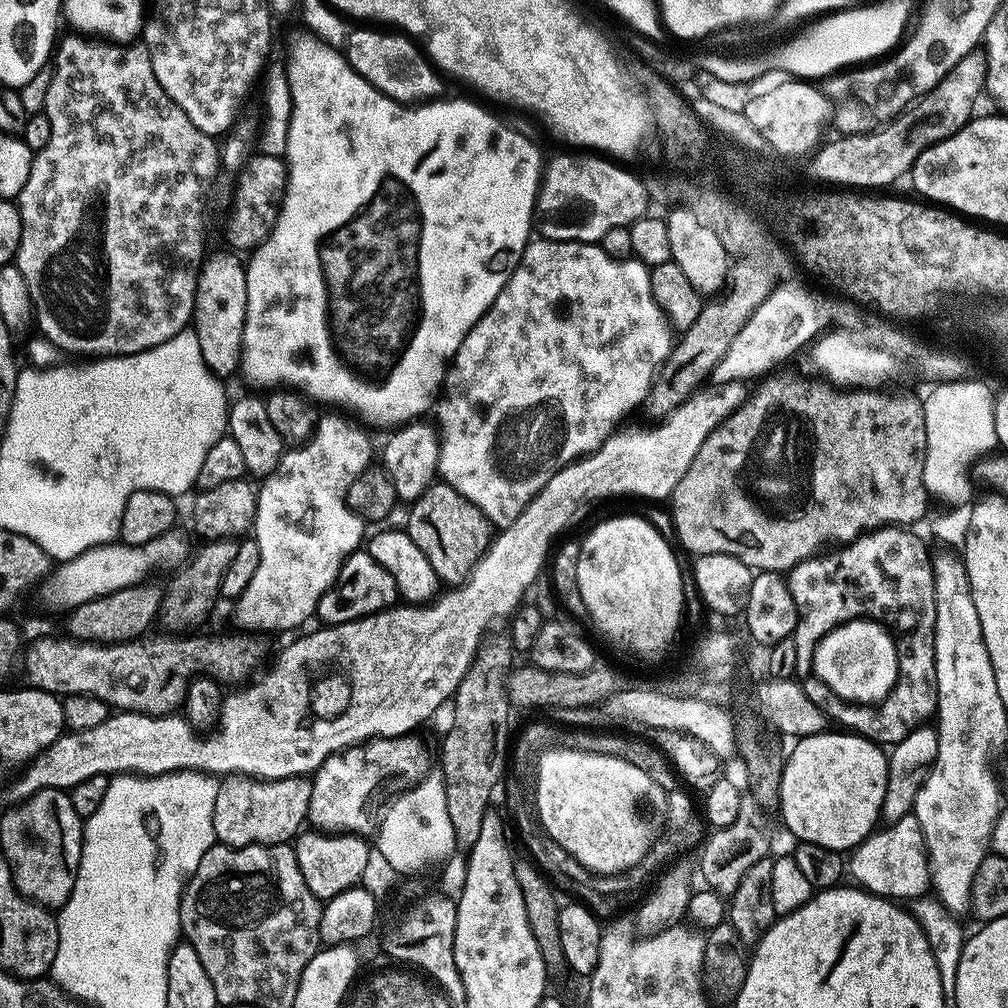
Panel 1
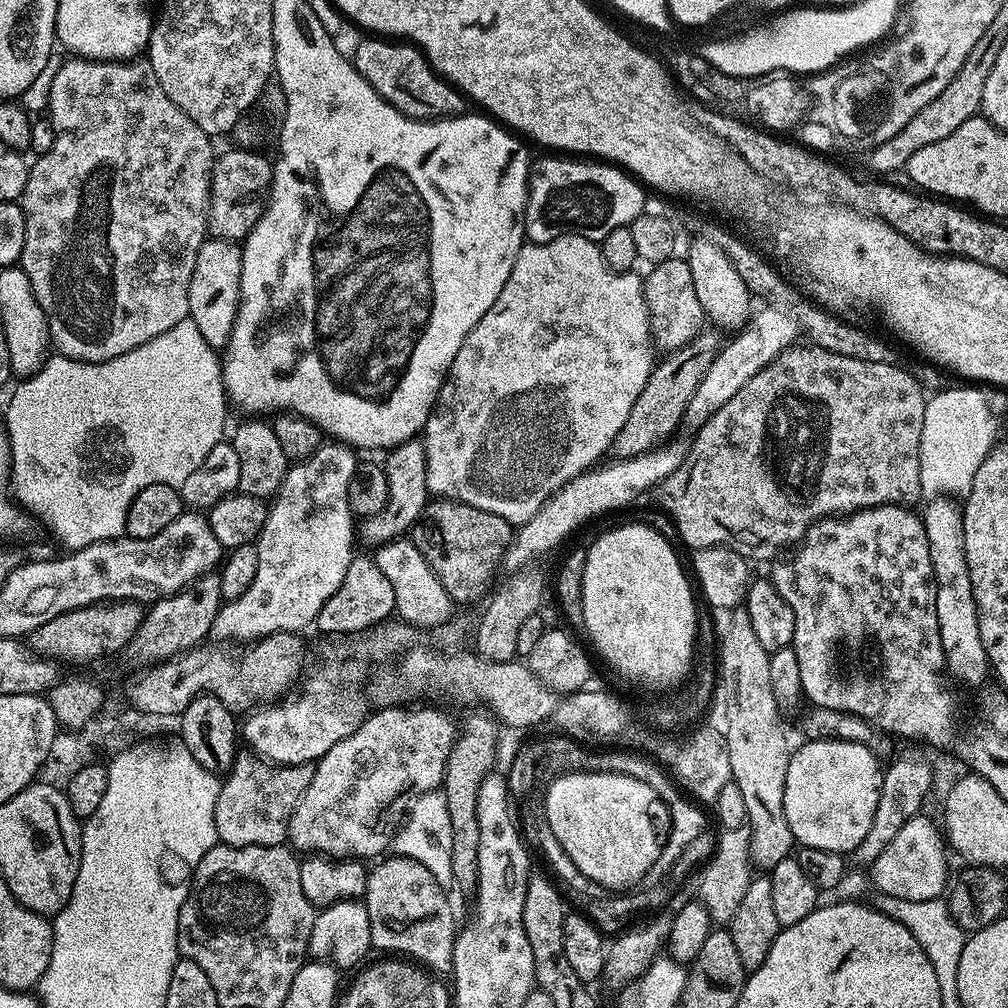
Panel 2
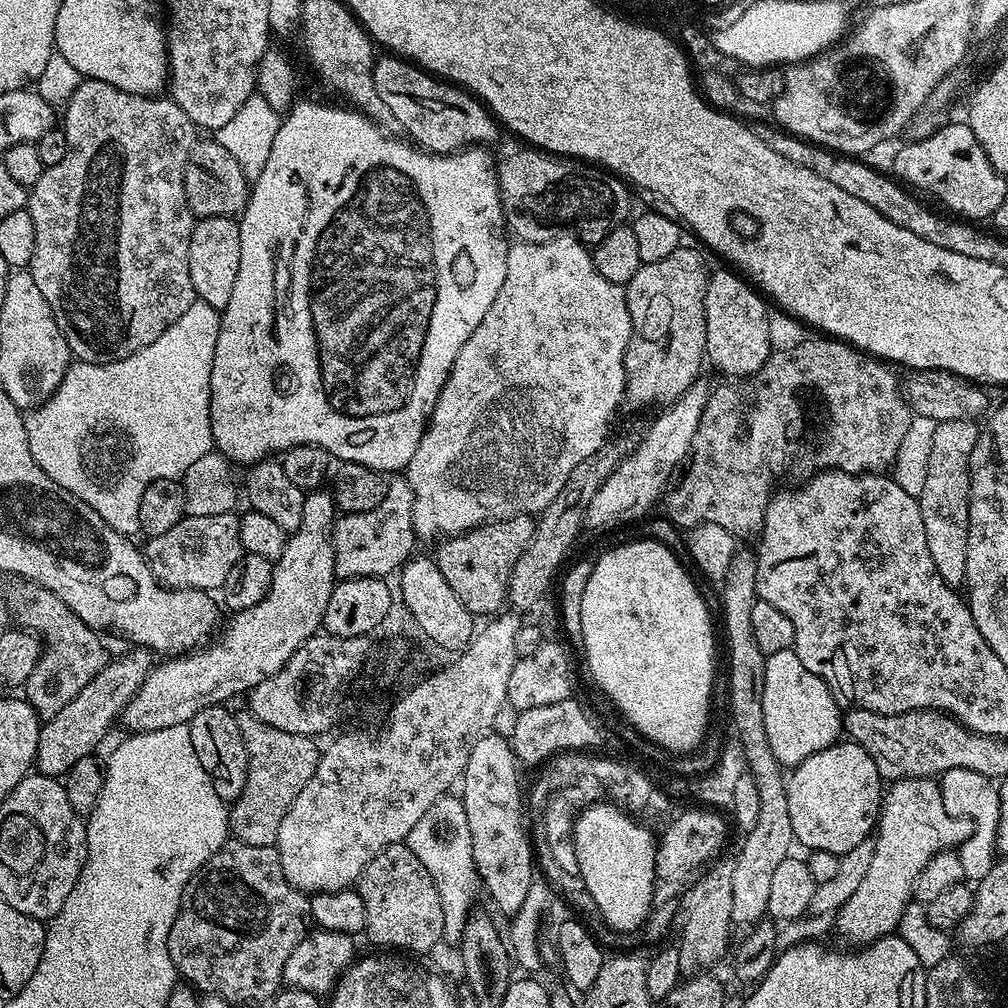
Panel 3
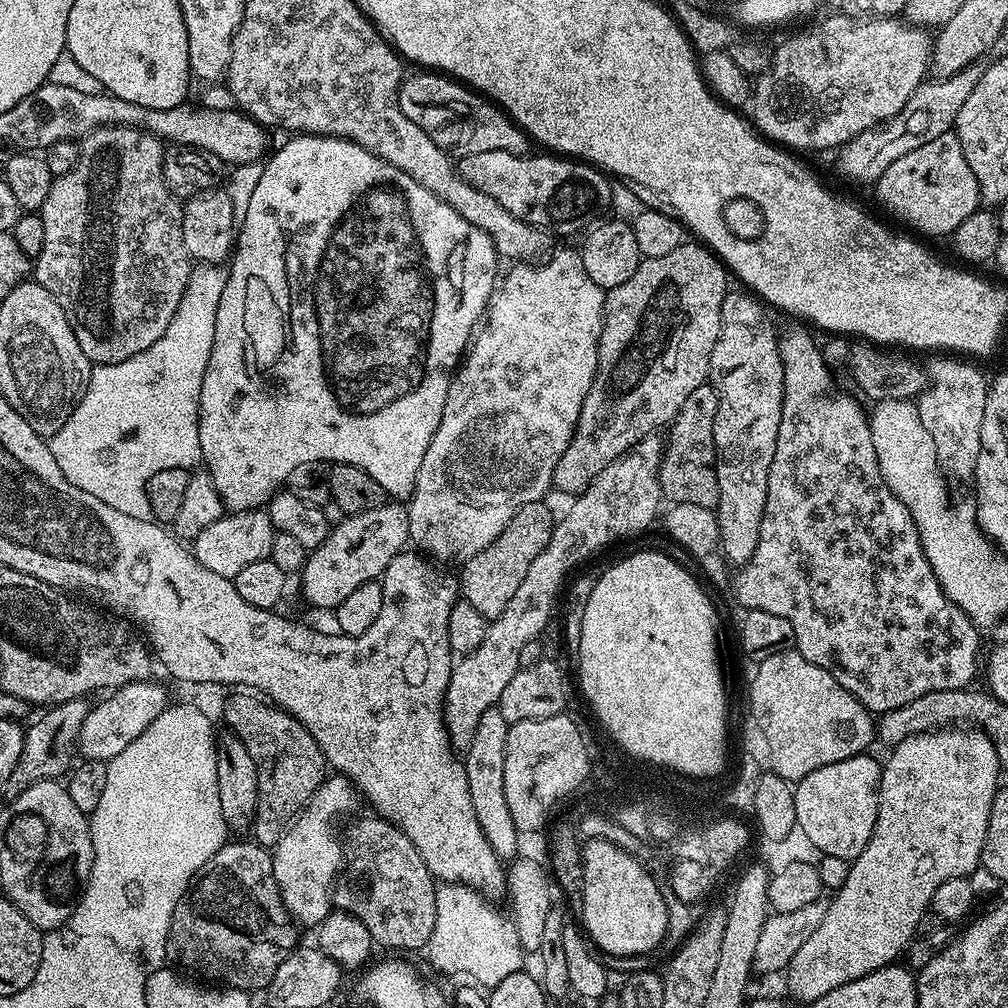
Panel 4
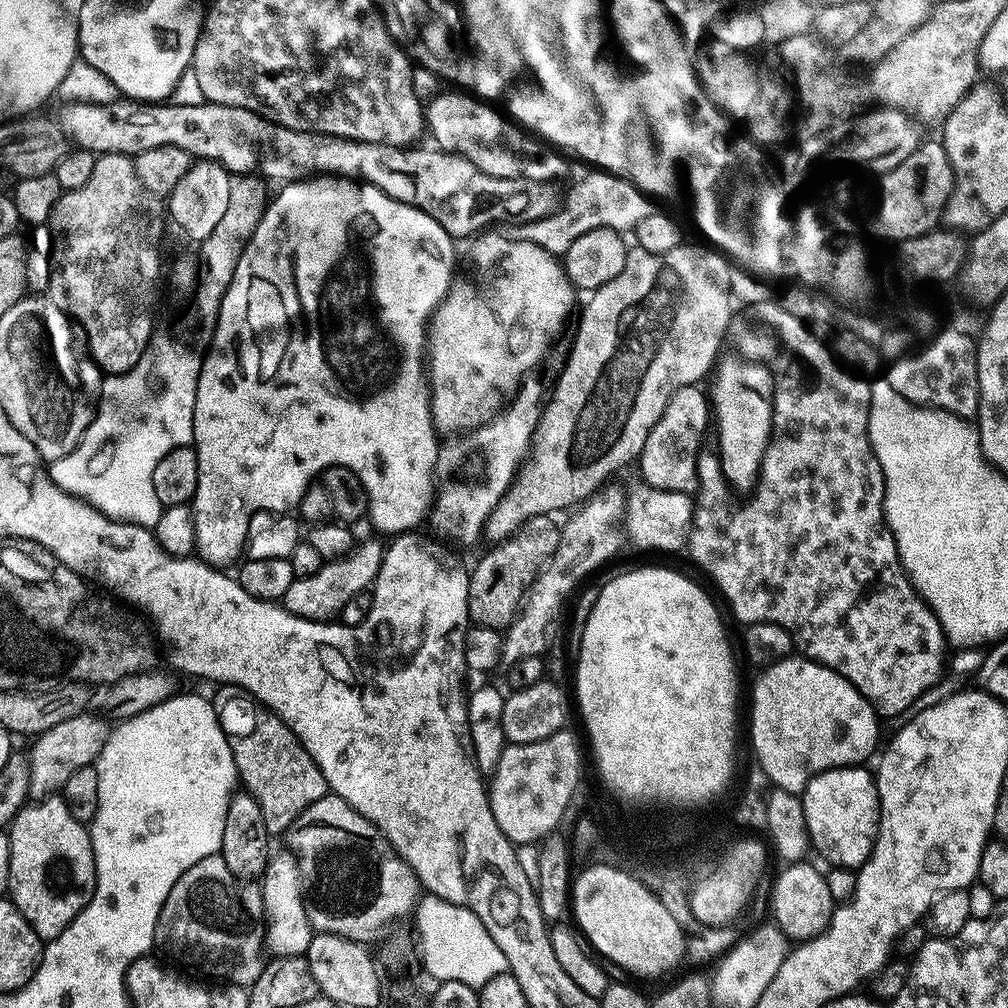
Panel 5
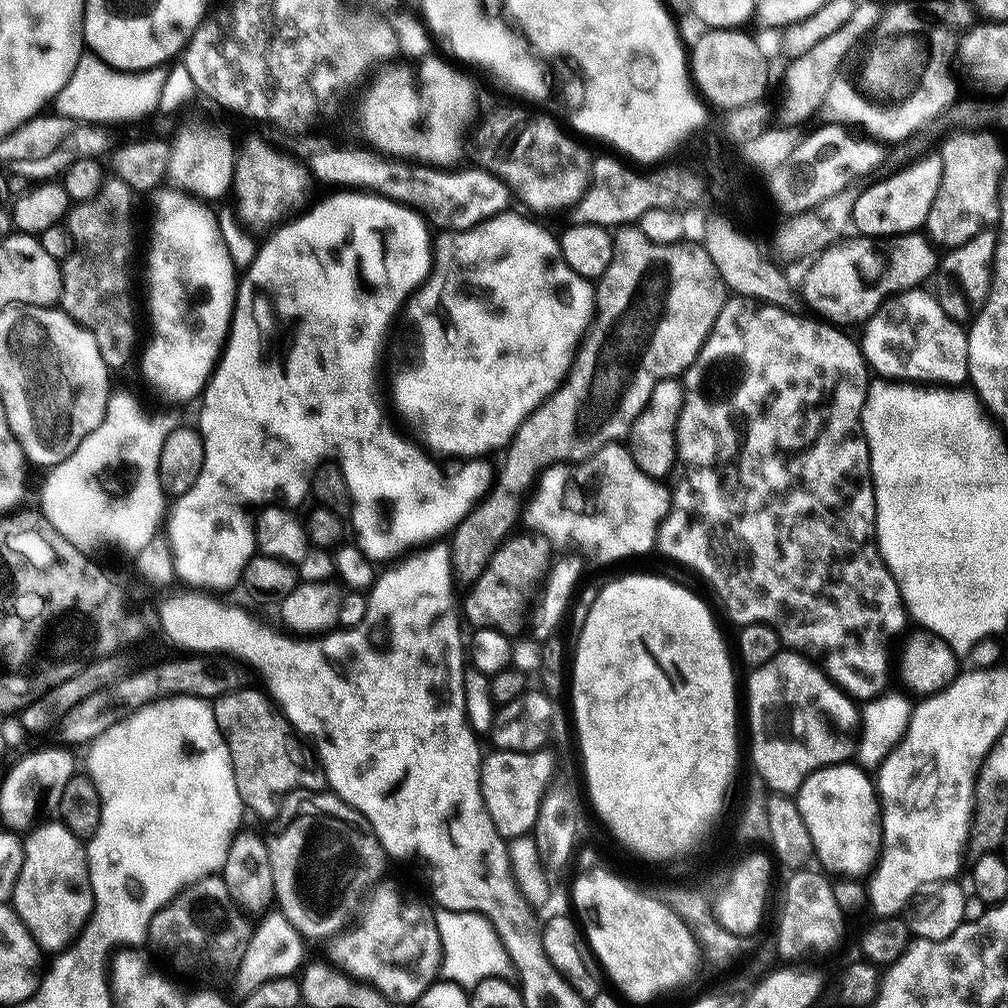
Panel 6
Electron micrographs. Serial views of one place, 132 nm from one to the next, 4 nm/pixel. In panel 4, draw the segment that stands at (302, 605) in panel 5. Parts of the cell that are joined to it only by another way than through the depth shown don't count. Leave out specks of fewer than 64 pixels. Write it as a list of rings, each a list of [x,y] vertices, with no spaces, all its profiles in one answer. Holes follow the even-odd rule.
[[[385,502],[369,512],[341,519],[341,524],[329,531],[326,542],[307,553],[298,579],[305,598],[314,607],[334,610],[355,588],[362,586],[362,582],[380,580],[393,558],[405,551],[410,540],[408,513],[391,503]]]

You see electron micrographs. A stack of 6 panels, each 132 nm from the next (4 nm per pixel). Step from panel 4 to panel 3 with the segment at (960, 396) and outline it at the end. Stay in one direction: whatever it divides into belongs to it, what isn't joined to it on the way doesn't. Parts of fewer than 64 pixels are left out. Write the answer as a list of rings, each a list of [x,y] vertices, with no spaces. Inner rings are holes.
[[[971,419],[937,423],[926,470],[926,486],[918,497],[930,558],[934,558],[938,574],[953,586],[963,585],[966,581],[966,546],[970,530],[968,499],[972,489],[970,458],[974,454],[977,435],[977,425]]]

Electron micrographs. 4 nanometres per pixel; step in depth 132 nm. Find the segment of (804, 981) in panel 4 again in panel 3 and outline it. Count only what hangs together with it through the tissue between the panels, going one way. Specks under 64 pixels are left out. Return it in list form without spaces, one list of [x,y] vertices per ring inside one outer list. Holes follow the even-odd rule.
[[[909,778],[898,780],[887,785],[880,805],[880,819],[874,829],[874,843],[870,866],[866,869],[866,878],[858,885],[858,890],[850,894],[840,911],[835,913],[836,932],[845,936],[852,946],[867,946],[880,940],[883,936],[891,936],[897,931],[904,911],[913,899],[916,879],[920,871],[942,850],[952,850],[959,846],[972,833],[972,823],[962,817],[952,817],[943,808],[939,783],[932,778]]]

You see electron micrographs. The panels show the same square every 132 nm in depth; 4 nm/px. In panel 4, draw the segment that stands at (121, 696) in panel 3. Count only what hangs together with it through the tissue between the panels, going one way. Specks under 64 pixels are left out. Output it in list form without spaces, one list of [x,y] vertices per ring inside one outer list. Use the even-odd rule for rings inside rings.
[[[84,698],[67,700],[49,707],[45,711],[48,712],[45,716],[40,716],[32,725],[27,725],[22,742],[22,754],[18,754],[18,762],[14,762],[14,770],[10,770],[10,778],[2,790],[5,797],[17,796],[19,792],[25,792],[38,782],[56,780],[69,771],[73,763],[72,752],[74,756],[74,749],[78,744],[76,735],[82,730],[82,722],[89,707],[89,701]]]

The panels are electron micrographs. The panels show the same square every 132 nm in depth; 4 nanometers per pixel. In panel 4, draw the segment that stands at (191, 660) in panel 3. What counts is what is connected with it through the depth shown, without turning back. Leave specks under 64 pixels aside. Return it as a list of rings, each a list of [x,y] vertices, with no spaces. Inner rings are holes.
[[[147,679],[139,680],[137,684],[124,684],[105,695],[108,697],[101,704],[93,703],[89,707],[82,730],[78,733],[78,752],[83,759],[107,762],[122,754],[122,750],[137,740],[152,725],[154,718],[169,707],[170,699],[164,693],[163,686],[152,683],[151,679]]]

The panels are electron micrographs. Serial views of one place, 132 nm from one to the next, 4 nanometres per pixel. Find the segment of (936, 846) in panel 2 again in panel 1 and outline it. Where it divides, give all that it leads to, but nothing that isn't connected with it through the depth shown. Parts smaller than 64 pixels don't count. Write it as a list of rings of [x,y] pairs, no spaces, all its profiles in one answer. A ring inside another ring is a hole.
[[[909,814],[883,826],[877,827],[857,848],[851,849],[846,860],[847,871],[856,879],[853,881],[859,887],[875,896],[891,898],[897,902],[911,902],[917,897],[923,897],[929,891],[930,877],[928,851],[918,818]]]

